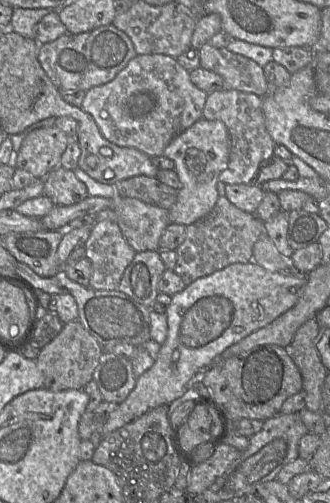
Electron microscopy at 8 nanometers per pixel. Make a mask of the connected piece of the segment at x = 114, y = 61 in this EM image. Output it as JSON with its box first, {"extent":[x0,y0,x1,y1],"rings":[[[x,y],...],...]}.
{"extent":[38,24,137,91],"rings":[[[110,24],[80,34],[67,33],[52,42],[42,44],[38,60],[59,91],[87,91],[113,80],[137,55],[127,34]]]}

